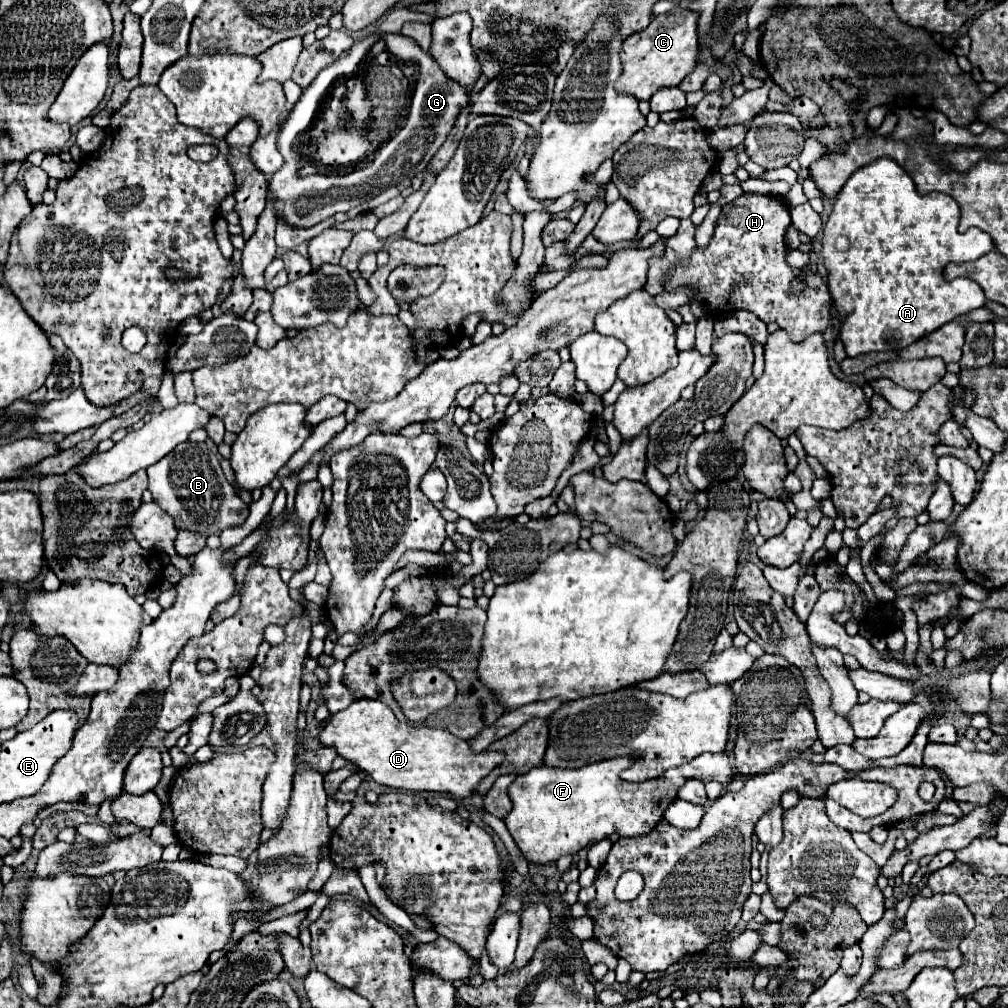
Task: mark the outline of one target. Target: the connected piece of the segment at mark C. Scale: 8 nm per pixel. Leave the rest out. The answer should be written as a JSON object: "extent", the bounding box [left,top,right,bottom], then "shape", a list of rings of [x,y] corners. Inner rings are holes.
{"extent":[617,6,699,100],"shape":[[[675,6],[671,12],[655,16],[645,30],[625,38],[621,48],[625,70],[617,80],[617,90],[633,94],[637,100],[649,100],[659,88],[679,86],[681,80],[697,66],[697,22],[699,12]]]}

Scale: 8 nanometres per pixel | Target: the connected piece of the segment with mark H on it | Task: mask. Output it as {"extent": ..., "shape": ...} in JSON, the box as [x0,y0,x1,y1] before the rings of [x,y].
{"extent":[665,194,831,342],"shape":[[[741,194],[721,208],[709,246],[703,250],[695,248],[691,258],[675,268],[665,290],[687,284],[695,290],[699,302],[707,302],[711,314],[749,310],[767,324],[777,322],[795,342],[805,340],[813,332],[825,332],[829,324],[831,296],[821,276],[809,274],[801,296],[789,292],[789,282],[799,274],[799,270],[789,268],[785,262],[787,246],[783,238],[789,226],[791,218],[785,200],[761,194]]]}

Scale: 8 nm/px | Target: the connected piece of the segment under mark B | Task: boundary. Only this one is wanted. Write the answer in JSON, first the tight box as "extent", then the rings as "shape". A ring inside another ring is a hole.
{"extent":[147,444,247,536],"shape":[[[179,444],[169,456],[149,466],[147,476],[153,500],[159,502],[165,512],[173,514],[177,528],[189,528],[209,536],[219,534],[227,526],[243,524],[247,518],[245,510],[241,510],[243,500],[225,480],[219,460],[215,454],[209,452],[207,444]]]}

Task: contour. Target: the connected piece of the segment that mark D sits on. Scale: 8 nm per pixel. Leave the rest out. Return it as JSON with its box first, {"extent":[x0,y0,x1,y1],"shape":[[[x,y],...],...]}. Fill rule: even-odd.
{"extent":[319,698,505,798],"shape":[[[361,698],[361,702],[353,702],[349,708],[337,712],[331,716],[327,726],[319,734],[321,744],[329,744],[337,748],[337,754],[361,770],[365,770],[377,784],[391,786],[397,790],[405,792],[447,792],[453,798],[467,798],[475,794],[475,788],[479,782],[497,766],[503,762],[505,754],[503,752],[473,752],[467,740],[455,738],[447,730],[439,728],[427,728],[427,726],[417,726],[411,722],[401,722],[393,710],[385,702],[377,702],[371,698]]]}

